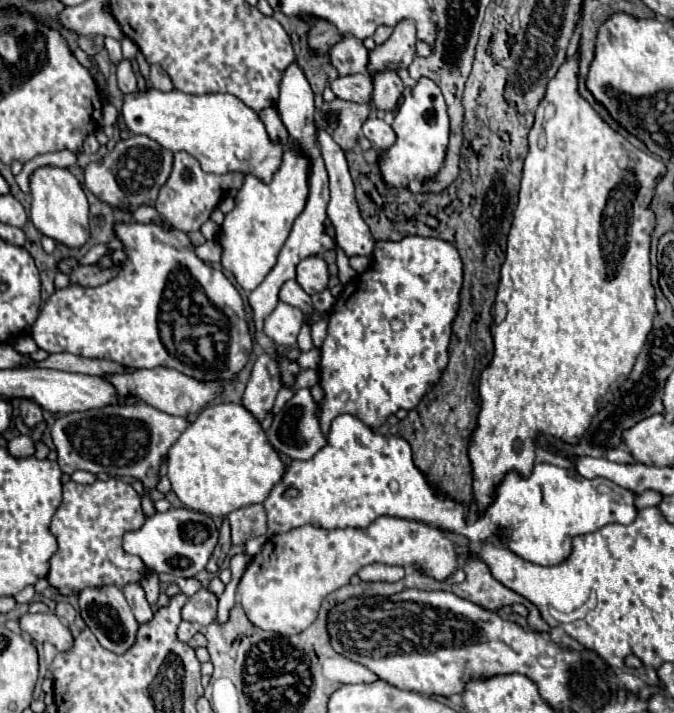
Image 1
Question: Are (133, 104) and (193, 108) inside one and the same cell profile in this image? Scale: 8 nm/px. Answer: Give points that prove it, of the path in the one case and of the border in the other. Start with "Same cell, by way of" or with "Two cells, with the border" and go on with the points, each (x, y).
Same cell, by way of (153, 112), (166, 107), (193, 111)

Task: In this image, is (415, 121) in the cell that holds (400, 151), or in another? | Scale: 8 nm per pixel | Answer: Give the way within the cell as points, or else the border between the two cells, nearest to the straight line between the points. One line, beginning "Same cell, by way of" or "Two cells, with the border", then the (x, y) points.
Same cell, by way of (415, 154)

